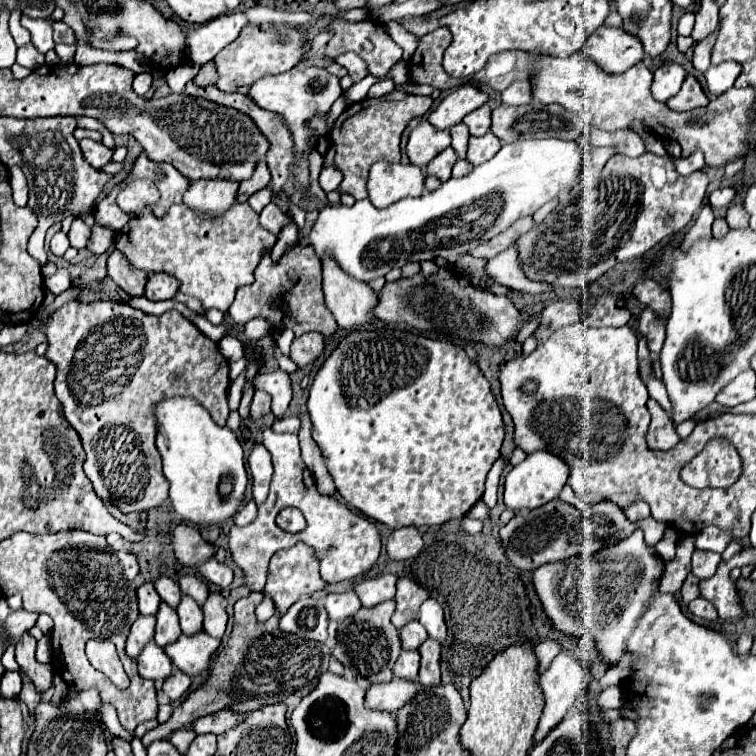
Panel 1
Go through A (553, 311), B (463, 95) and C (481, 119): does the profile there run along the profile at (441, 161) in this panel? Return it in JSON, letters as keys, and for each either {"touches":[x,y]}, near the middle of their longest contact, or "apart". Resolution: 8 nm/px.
{"A":"apart","B":"apart","C":"apart"}

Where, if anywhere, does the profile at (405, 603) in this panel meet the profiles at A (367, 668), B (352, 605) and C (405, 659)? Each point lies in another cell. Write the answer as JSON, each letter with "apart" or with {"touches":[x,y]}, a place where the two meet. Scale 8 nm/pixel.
{"A":{"touches":[392,615]},"B":"apart","C":"apart"}

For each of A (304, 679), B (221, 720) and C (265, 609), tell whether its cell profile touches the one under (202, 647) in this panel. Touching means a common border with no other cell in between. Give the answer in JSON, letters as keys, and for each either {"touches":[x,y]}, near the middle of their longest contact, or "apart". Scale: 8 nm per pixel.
{"A":{"touches":[210,661]},"B":"apart","C":"apart"}

